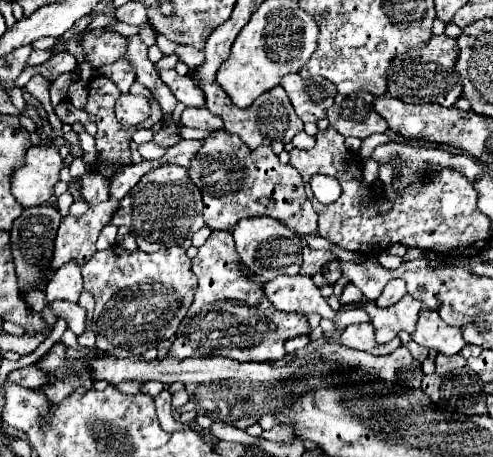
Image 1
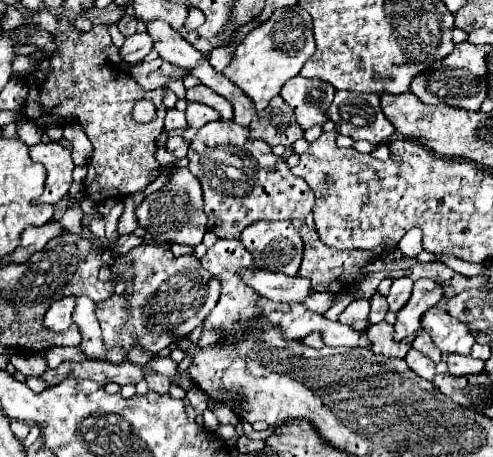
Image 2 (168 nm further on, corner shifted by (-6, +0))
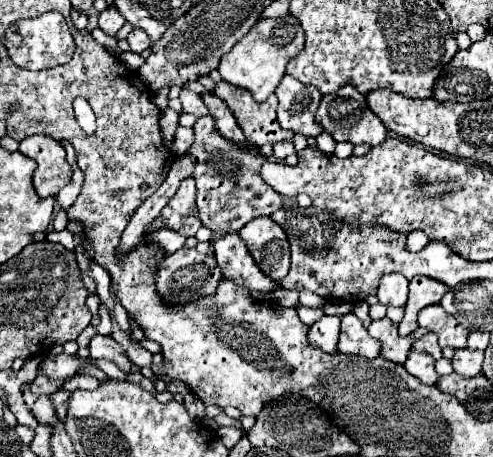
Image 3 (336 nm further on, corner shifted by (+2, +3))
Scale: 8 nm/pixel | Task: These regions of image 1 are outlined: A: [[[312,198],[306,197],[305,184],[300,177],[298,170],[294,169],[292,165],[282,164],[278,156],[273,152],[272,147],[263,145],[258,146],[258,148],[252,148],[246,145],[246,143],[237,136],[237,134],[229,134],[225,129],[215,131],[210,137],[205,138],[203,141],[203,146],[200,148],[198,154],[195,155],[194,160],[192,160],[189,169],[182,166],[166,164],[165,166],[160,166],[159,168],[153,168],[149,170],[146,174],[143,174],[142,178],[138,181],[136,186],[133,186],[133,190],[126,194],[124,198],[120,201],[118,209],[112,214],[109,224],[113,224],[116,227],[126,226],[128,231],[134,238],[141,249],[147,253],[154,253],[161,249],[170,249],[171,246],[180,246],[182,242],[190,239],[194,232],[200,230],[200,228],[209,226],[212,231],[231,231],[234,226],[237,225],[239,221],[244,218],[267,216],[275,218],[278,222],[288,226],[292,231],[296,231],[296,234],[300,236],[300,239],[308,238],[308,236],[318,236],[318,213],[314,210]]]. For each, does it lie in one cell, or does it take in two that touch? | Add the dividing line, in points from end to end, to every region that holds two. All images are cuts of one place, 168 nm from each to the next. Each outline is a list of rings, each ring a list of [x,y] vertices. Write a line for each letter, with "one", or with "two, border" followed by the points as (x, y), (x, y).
A: two, border (189, 169), (189, 178), (201, 194), (201, 214), (205, 224)

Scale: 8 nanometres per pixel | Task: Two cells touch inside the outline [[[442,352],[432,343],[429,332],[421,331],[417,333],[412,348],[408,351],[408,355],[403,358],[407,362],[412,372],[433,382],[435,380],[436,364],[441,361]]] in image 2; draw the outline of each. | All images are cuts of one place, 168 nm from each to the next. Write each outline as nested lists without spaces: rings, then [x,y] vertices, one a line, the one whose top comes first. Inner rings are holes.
[[[421,331],[417,333],[412,348],[419,350],[422,354],[428,356],[428,358],[431,358],[435,364],[438,364],[441,361],[442,352],[434,343],[432,343],[429,332]]]
[[[411,348],[403,360],[407,362],[410,370],[418,376],[421,376],[421,378],[425,378],[430,382],[435,380],[435,375],[437,375],[435,362],[433,362],[431,358],[428,358],[428,356],[422,354],[419,350]]]

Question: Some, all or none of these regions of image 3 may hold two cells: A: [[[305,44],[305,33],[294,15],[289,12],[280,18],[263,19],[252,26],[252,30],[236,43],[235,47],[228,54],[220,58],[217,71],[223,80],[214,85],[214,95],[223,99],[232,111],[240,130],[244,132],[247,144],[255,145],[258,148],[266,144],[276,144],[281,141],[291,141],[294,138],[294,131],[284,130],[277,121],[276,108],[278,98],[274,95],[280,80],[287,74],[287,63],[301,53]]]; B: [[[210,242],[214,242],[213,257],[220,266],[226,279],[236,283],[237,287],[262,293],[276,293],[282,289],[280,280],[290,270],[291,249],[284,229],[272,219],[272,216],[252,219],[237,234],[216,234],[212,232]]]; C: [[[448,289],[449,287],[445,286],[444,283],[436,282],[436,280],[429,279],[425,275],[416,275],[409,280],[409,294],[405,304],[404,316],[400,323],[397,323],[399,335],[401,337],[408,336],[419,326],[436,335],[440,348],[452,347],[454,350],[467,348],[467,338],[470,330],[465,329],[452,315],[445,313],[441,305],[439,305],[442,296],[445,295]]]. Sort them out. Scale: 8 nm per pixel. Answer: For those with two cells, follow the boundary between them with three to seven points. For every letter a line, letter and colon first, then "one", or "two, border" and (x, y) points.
A: two, border (222, 80), (241, 86), (256, 101), (264, 100), (273, 94)
B: two, border (237, 233), (257, 266), (265, 274), (278, 282)
C: two, border (438, 304), (427, 304), (418, 312), (416, 320), (418, 325)

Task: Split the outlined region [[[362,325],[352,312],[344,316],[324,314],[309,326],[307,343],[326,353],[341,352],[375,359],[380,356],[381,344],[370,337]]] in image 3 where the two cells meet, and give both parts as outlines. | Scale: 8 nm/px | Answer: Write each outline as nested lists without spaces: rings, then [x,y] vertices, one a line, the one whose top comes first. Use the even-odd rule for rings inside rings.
[[[353,313],[341,316],[340,334],[337,339],[339,352],[348,355],[360,355],[365,359],[380,356],[381,344],[368,334],[360,319]]]
[[[327,315],[318,319],[316,323],[309,326],[307,343],[326,353],[337,353],[337,339],[339,339],[341,316]]]

